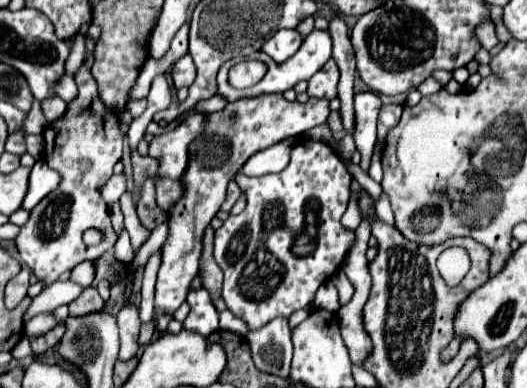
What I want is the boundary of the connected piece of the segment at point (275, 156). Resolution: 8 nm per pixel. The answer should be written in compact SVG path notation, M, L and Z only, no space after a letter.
M285 138L279 144L273 144L271 148L265 148L257 154L253 154L245 166L241 166L239 174L245 176L263 176L269 172L281 172L289 164L289 154L293 150L295 138Z

